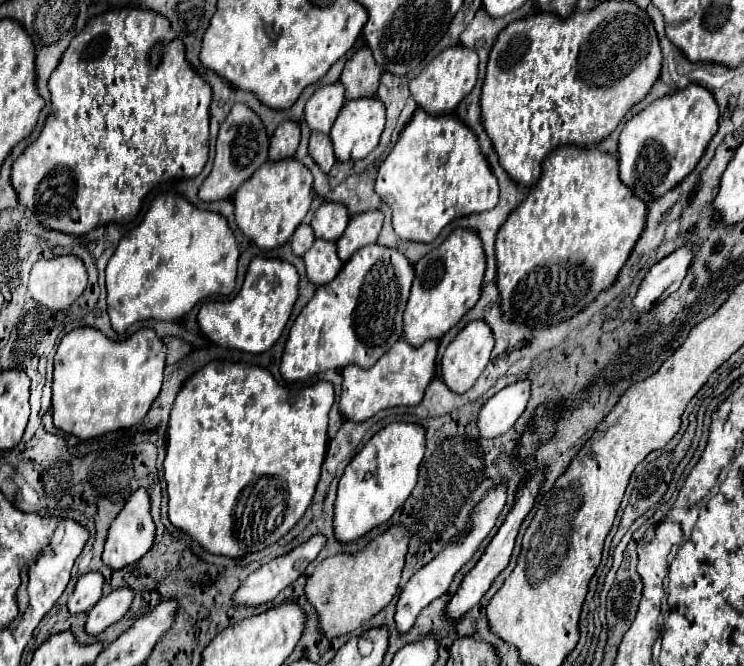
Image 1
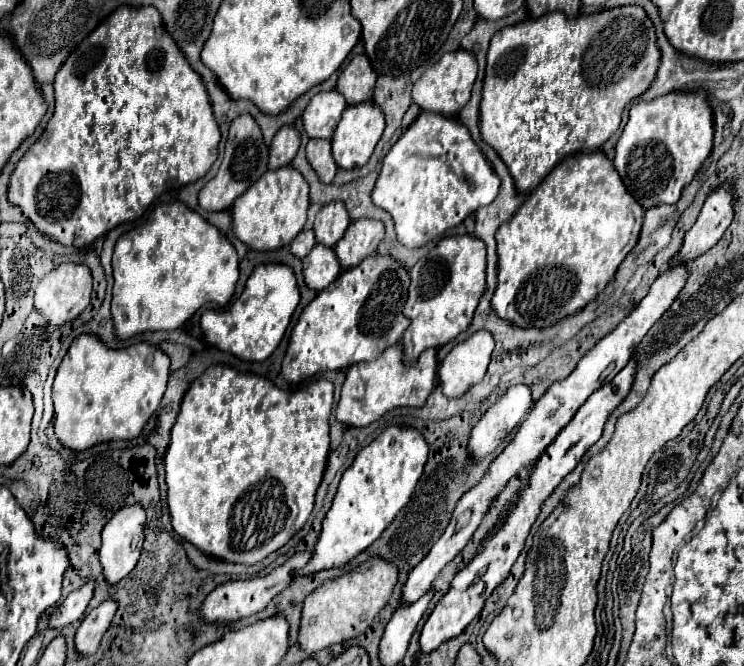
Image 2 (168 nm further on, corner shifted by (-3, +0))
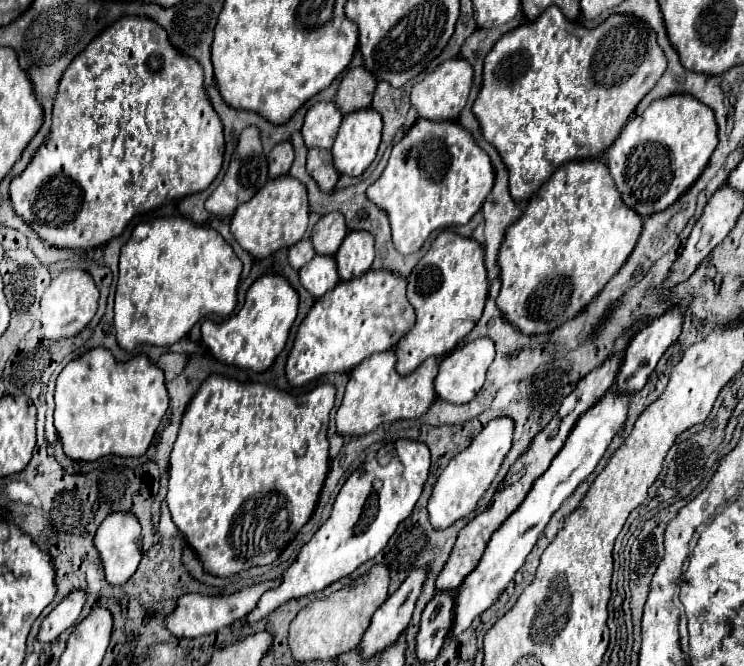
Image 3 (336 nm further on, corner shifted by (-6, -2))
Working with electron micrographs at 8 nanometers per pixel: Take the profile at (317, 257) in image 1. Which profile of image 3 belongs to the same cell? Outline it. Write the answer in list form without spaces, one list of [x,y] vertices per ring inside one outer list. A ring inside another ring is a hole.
[[[314,255],[314,259],[306,267],[300,269],[300,285],[314,299],[324,297],[324,293],[334,289],[338,281],[340,281],[340,277],[338,277],[338,271],[336,271],[334,257]]]

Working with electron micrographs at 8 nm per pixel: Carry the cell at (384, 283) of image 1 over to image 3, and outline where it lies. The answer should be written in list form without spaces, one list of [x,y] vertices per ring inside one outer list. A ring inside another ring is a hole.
[[[370,269],[358,279],[340,281],[314,303],[302,321],[286,361],[286,379],[290,385],[300,387],[326,373],[348,373],[364,359],[394,349],[398,339],[414,325],[414,319],[414,307],[406,299],[404,277]]]

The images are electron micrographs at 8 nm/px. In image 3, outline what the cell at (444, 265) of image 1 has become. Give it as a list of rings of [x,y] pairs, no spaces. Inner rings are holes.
[[[442,231],[408,277],[408,301],[414,305],[416,325],[396,345],[396,371],[408,375],[428,357],[450,353],[478,323],[486,295],[484,247],[474,239]]]

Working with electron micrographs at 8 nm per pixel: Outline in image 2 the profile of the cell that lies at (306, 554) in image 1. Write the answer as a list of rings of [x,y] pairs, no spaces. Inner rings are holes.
[[[303,551],[303,553],[297,553],[293,555],[289,561],[285,561],[283,565],[279,565],[277,569],[273,569],[269,575],[265,577],[259,577],[259,579],[247,579],[247,581],[229,581],[229,583],[223,583],[219,585],[217,589],[213,589],[205,603],[203,603],[203,617],[205,621],[213,623],[213,621],[227,621],[227,623],[233,623],[233,621],[239,621],[239,619],[245,619],[249,615],[255,615],[259,611],[263,611],[267,607],[267,603],[279,595],[283,589],[289,587],[289,583],[293,581],[293,571],[301,571],[311,559],[311,553],[309,551]]]

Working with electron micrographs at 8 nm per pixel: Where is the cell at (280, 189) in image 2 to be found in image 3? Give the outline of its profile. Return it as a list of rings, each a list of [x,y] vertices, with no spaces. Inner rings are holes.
[[[284,175],[270,179],[250,201],[242,203],[230,223],[230,229],[244,251],[254,259],[264,259],[282,247],[298,243],[308,227],[308,193],[302,181]]]

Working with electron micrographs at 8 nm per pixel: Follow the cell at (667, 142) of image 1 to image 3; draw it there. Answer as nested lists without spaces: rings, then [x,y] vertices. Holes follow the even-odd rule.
[[[670,95],[666,99],[654,101],[642,115],[634,115],[626,123],[620,137],[608,149],[608,169],[624,203],[636,213],[640,213],[640,217],[648,217],[652,213],[668,209],[688,191],[688,187],[700,177],[700,173],[708,165],[708,159],[714,153],[716,145],[718,127],[714,111],[692,95]]]

